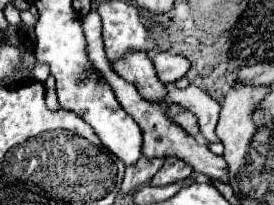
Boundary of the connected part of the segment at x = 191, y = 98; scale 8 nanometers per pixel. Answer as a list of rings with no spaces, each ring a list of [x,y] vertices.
[[[169,84],[167,90],[169,90],[169,96],[167,96],[169,102],[177,102],[177,104],[189,108],[197,116],[201,134],[207,138],[207,142],[221,142],[215,134],[219,110],[221,110],[221,104],[217,100],[213,100],[209,94],[205,94],[201,88],[195,88],[195,86],[177,90],[175,84]]]

